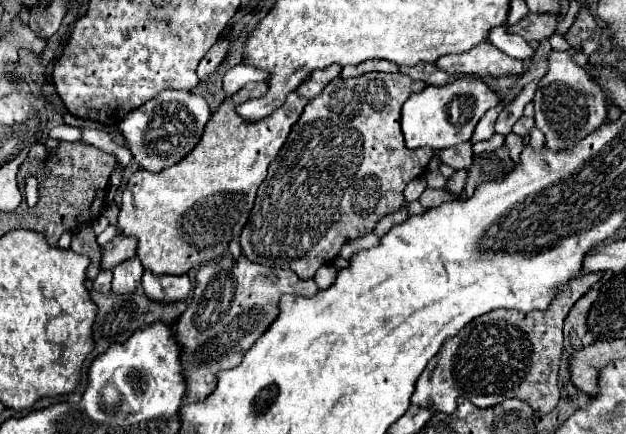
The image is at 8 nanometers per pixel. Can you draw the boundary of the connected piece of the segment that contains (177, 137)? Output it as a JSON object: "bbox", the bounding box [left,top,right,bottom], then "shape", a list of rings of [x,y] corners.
{"bbox":[119,89,207,171],"shape":[[[163,89],[157,97],[147,101],[145,105],[133,109],[121,123],[119,129],[123,131],[129,151],[139,161],[143,169],[149,171],[163,171],[165,167],[181,161],[203,135],[203,127],[207,123],[207,101],[185,89]]]}

